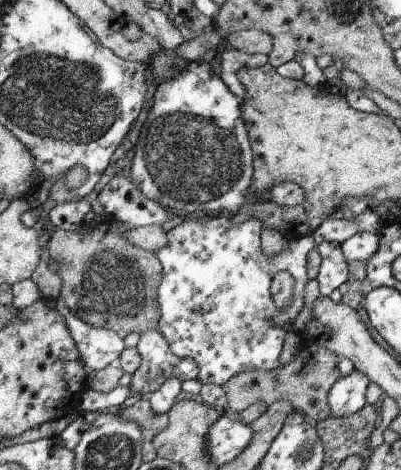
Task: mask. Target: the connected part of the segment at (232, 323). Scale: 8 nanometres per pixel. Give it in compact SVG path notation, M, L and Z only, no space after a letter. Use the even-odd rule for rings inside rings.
M170 208L163 209L182 216L183 220L181 224L166 232L168 244L155 253L163 270L157 294L161 312L159 331L168 343L171 353L183 360L187 357L194 359L198 365L197 379L203 385L225 387L237 374L278 369L281 366L279 358L287 332L304 306L305 286L309 282L306 268L308 253L317 248L312 236L301 236L289 242L287 248L270 258L265 256L261 247L262 223L253 216L241 222L233 217L233 214L183 215L182 212L175 212ZM279 271L289 272L297 283L296 295L286 312L277 310L270 292L271 282Z

